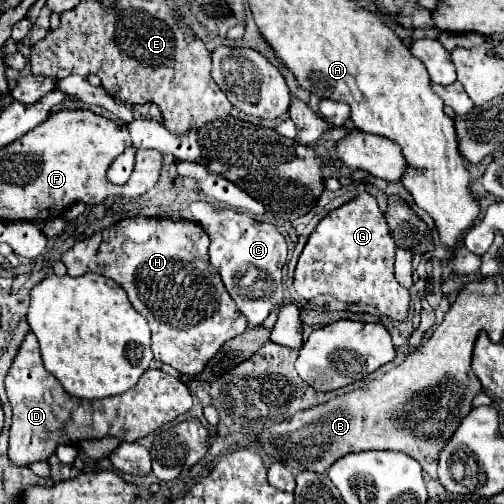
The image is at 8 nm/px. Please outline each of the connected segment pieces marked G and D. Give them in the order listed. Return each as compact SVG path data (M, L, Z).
M362 192L354 200L332 210L310 234L296 264L294 288L306 300L318 294L330 294L340 302L370 304L392 320L406 320L412 294L394 278L394 250L396 244L376 198Z
M32 332L26 334L18 354L4 378L6 394L12 404L12 426L10 426L10 460L18 466L28 466L36 460L48 460L56 446L76 444L82 434L88 440L98 440L114 436L120 440L136 442L158 430L162 424L176 420L192 408L192 396L184 382L162 372L146 370L140 376L140 382L132 390L102 398L102 400L80 400L64 392L60 382L42 366L38 340Z

